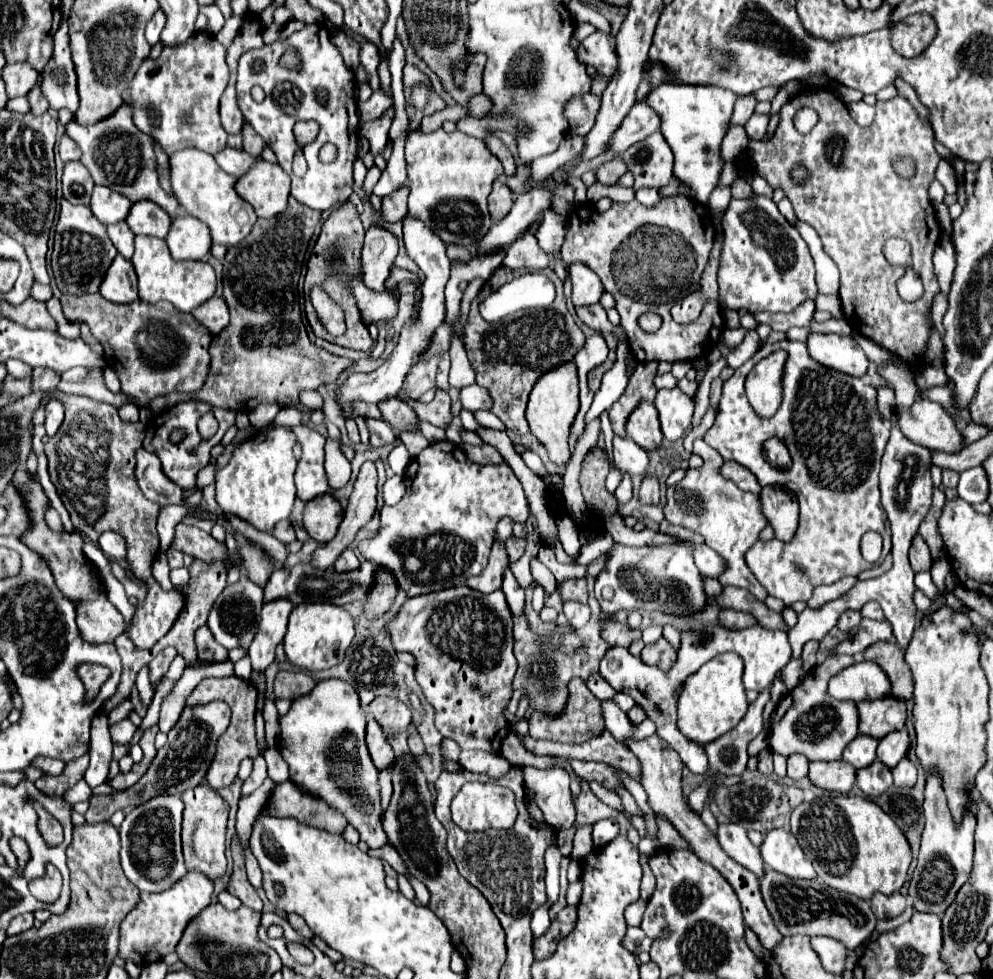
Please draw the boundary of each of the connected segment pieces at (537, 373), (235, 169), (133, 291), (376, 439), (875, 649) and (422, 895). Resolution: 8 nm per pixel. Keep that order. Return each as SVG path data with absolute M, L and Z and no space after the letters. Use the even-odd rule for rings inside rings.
M548 272L548 278L556 286L556 300L552 306L536 312L536 318L498 320L492 324L484 320L472 320L478 316L478 300L474 298L468 320L464 324L464 348L472 368L476 370L476 382L490 390L494 400L498 400L498 418L506 424L508 430L518 434L530 432L524 410L528 394L532 392L538 378L562 362L572 362L576 352L584 346L584 334L564 306L562 282L554 272Z
M226 146L224 150L220 150L218 154L214 154L214 160L218 162L218 166L232 174L232 176L242 176L242 172L246 172L246 168L250 168L250 164L254 164L254 156L250 156L248 152L244 150L238 150L238 148L230 148Z
M120 254L114 258L112 266L108 268L102 284L100 284L100 294L110 300L110 302L134 302L138 298L138 288L136 288L136 274L132 268L132 262L122 258Z
M366 418L366 426L368 426L368 432L370 432L370 444L374 448L384 446L384 444L396 440L396 434L390 428L390 424L386 424L380 418Z
M878 642L870 646L864 652L864 660L876 662L886 676L890 678L892 684L892 696L902 698L902 700L912 700L914 692L914 680L908 664L904 662L904 652L892 644L892 642Z
M408 874L408 882L412 884L412 888L414 888L414 892L416 892L416 900L418 900L420 904L424 904L424 906L426 906L426 904L428 904L428 898L430 898L430 896L428 896L426 886L424 886L422 882L418 882L412 874Z

